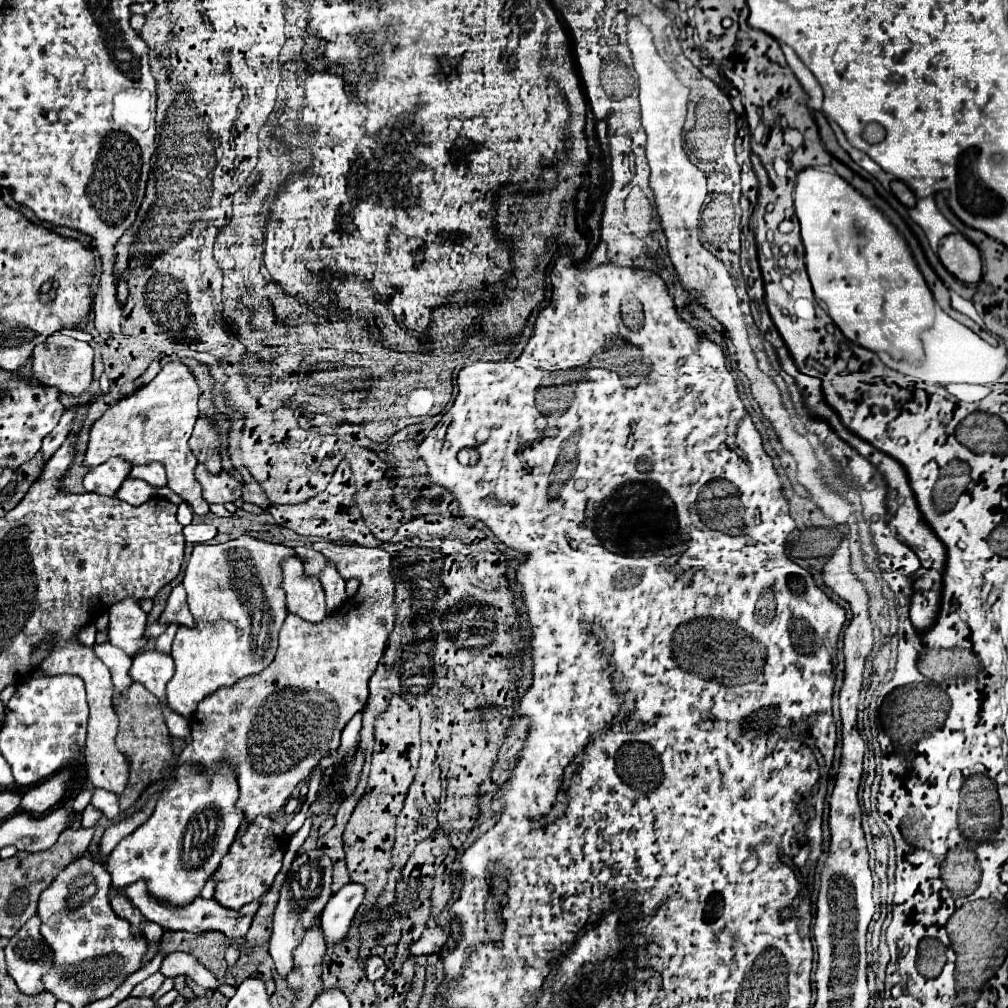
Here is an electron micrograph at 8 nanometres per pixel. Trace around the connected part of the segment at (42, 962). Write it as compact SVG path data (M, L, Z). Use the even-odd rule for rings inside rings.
M33 916L5 944L7 972L17 982L19 990L27 996L45 992L41 978L47 970L53 968L51 948L47 948L47 942L43 940L39 926L41 926L39 916Z

